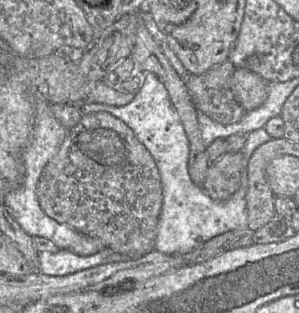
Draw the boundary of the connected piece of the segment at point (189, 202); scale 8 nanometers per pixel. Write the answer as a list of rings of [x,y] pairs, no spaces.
[[[146,73],[139,92],[127,105],[106,105],[106,112],[125,123],[152,156],[161,177],[163,205],[159,217],[155,250],[164,254],[184,254],[212,238],[248,228],[246,194],[247,166],[243,166],[239,189],[227,201],[215,202],[189,176],[189,141],[169,94],[153,73]]]

